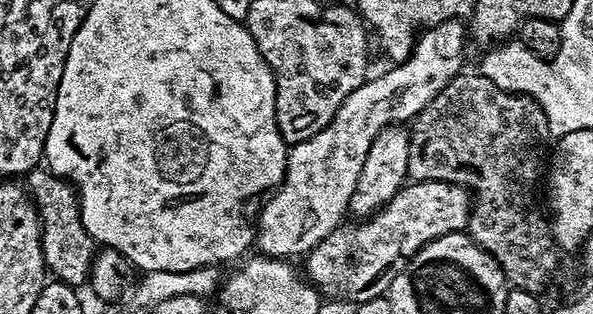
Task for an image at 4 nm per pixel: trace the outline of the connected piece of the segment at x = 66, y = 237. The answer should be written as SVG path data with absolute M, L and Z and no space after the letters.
M36 166L26 173L25 187L39 211L39 222L43 233L43 261L47 264L48 273L56 281L67 285L86 285L91 274L91 262L95 258L97 245L85 226L79 220L79 201L74 195L66 192L62 176L43 166Z

